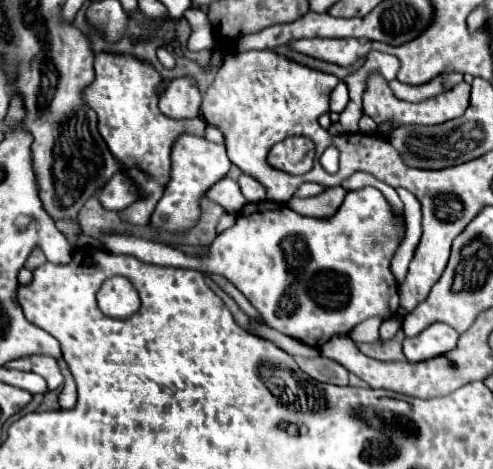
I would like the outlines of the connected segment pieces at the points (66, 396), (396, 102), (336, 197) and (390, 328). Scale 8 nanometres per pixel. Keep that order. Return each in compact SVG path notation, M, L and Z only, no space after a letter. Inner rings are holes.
M60 359L60 361L58 361L58 365L60 365L60 369L62 369L64 377L66 377L66 381L64 381L64 389L62 389L60 399L58 399L58 401L60 401L60 409L72 409L72 407L76 405L76 385L74 385L72 375L68 373L66 361L64 361L64 359Z
M370 73L366 79L364 95L362 95L362 107L364 107L364 115L372 117L378 125L390 123L394 129L402 127L402 125L436 125L436 123L444 123L448 119L455 119L464 114L469 105L470 89L470 85L462 81L457 86L432 97L432 99L426 99L422 103L408 103L408 101L402 101L402 99L392 95L392 89L382 75Z
M330 187L320 195L308 197L308 199L300 199L300 197L292 197L288 201L288 207L300 215L308 215L308 217L318 217L318 219L328 219L332 217L338 207L344 201L346 191L342 187Z
M388 317L388 319L382 323L382 327L380 327L380 341L392 339L392 337L396 335L396 331L400 329L400 325L402 325L400 317Z

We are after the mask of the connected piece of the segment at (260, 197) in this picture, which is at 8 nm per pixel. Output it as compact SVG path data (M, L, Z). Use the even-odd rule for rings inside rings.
M240 175L238 177L238 185L240 185L240 191L242 195L252 201L252 203L258 203L258 201L264 201L266 199L266 191L264 191L264 185L258 183L254 177L248 177L248 175Z

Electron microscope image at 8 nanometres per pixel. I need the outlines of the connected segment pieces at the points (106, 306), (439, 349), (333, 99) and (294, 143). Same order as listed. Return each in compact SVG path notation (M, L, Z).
M110 277L98 291L98 305L110 317L130 317L140 307L140 297L126 277Z
M432 323L424 333L404 339L404 355L408 361L418 363L418 361L428 361L432 357L442 357L444 353L450 353L456 349L458 333L444 323Z
M340 81L340 83L336 85L336 89L330 93L330 111L340 113L340 111L346 107L346 103L348 103L348 89L346 89L346 85Z
M288 137L270 149L268 163L290 175L304 175L314 165L314 145L306 137Z

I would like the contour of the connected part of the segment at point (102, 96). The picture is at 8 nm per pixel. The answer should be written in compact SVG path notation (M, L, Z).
M98 53L96 77L84 87L84 103L96 111L98 129L104 137L110 153L122 163L122 173L136 181L144 193L142 201L132 203L120 215L134 225L146 225L150 215L164 193L170 179L170 149L180 133L204 135L206 121L194 119L170 119L158 109L158 87L162 83L160 73L146 61L140 61L128 53Z

